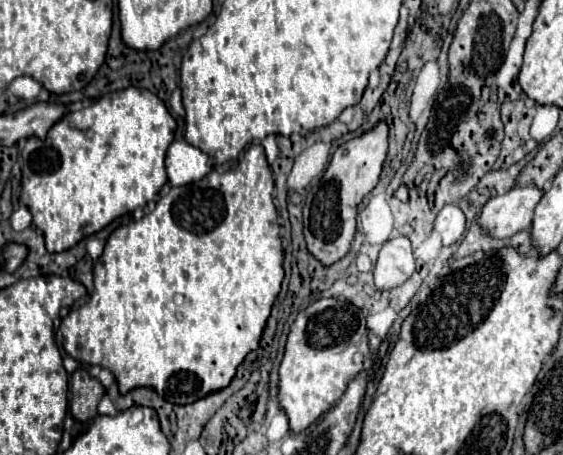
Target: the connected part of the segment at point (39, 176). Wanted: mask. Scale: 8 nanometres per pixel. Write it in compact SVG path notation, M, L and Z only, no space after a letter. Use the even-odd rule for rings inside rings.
M127 88L99 98L93 106L69 112L57 122L45 140L29 138L23 148L21 200L33 214L33 224L43 232L47 252L65 252L83 238L109 226L115 218L145 208L167 184L165 154L173 142L177 124L167 106L149 90Z

